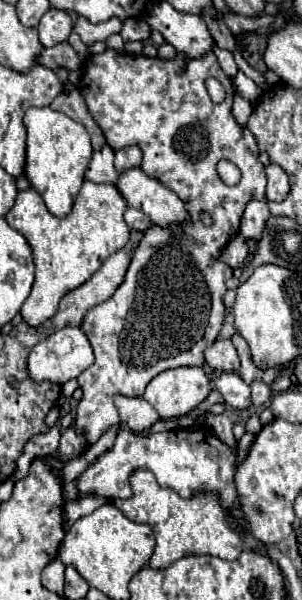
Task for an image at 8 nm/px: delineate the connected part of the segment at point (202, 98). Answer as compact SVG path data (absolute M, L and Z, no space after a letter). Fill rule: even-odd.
M107 50L103 54L93 54L85 60L79 90L83 90L87 108L101 126L107 144L113 150L137 144L143 152L141 168L149 176L157 178L161 184L171 188L185 202L185 208L191 216L189 222L179 222L171 226L151 226L135 248L123 284L115 290L109 300L91 308L83 318L81 328L93 346L95 364L77 378L83 390L83 400L77 406L75 430L83 430L87 442L93 444L109 426L119 424L119 412L115 404L111 404L111 396L143 396L147 384L157 374L169 368L201 366L205 362L203 350L215 342L223 324L223 296L227 290L223 284L227 272L221 268L217 268L215 272L211 264L221 258L223 248L239 232L245 206L253 198L265 198L265 168L257 160L259 148L253 134L247 128L241 128L231 114L235 88L233 82L227 80L223 70L219 68L215 54L209 54L209 58L199 58L197 62L185 62L179 54L173 60L161 60L147 56L117 54L113 50ZM211 76L219 80L227 92L227 98L221 104L213 104L207 94L205 80ZM221 158L231 160L241 170L241 182L233 188L225 186L217 176L215 166ZM201 212L209 212L213 216L213 224L209 228L201 224Z

